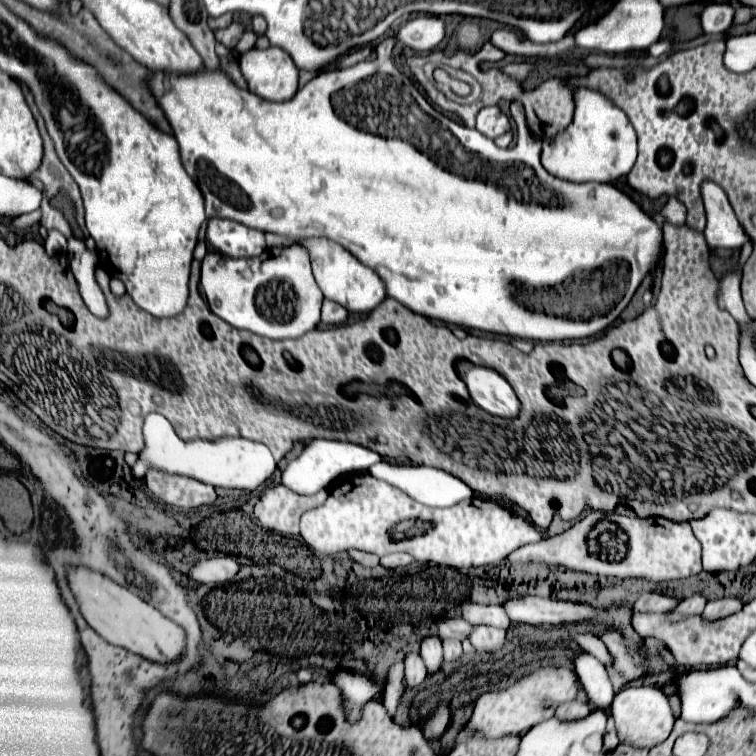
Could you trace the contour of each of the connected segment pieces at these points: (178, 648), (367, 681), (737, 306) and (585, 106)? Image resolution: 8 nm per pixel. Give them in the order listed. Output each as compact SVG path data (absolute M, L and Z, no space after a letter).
M71 568L69 586L77 596L81 614L85 616L87 624L109 644L125 648L157 664L171 664L183 656L185 630L179 624L165 618L157 608L129 592L127 588L115 584L111 578L91 572L87 568Z
M337 672L333 682L345 696L345 710L349 718L359 718L359 710L363 708L363 704L385 692L383 684L355 672Z
M741 268L737 272L727 274L721 280L721 292L719 292L719 304L723 308L729 310L729 314L741 322L741 324L749 324L753 322L753 318L745 312L743 302L741 302L741 290L739 290L739 280L741 280Z
M573 88L573 102L575 112L571 126L553 140L542 140L543 168L553 176L571 182L613 182L619 176L629 174L637 158L637 134L627 114L597 90Z

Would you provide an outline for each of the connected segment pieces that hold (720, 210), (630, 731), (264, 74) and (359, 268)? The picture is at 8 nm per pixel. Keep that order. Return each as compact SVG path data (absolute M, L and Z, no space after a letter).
M705 180L701 184L701 194L707 212L705 226L707 244L711 248L741 248L749 240L749 236L735 218L723 188L711 180Z
M639 686L639 688L623 690L619 696L615 696L611 704L611 714L615 718L619 740L635 748L653 748L665 742L675 724L675 714L669 706L667 696L659 688L653 688L653 686Z
M273 46L267 50L251 48L239 54L237 62L249 84L249 92L275 102L285 102L295 96L299 70L285 50Z
M321 238L295 240L295 244L309 248L313 276L325 298L331 298L331 300L347 306L347 310L351 310L351 312L371 312L377 304L381 304L387 298L383 284L379 282L379 276L373 270L367 270L363 264L359 264L353 254L343 250L343 246L321 240Z

